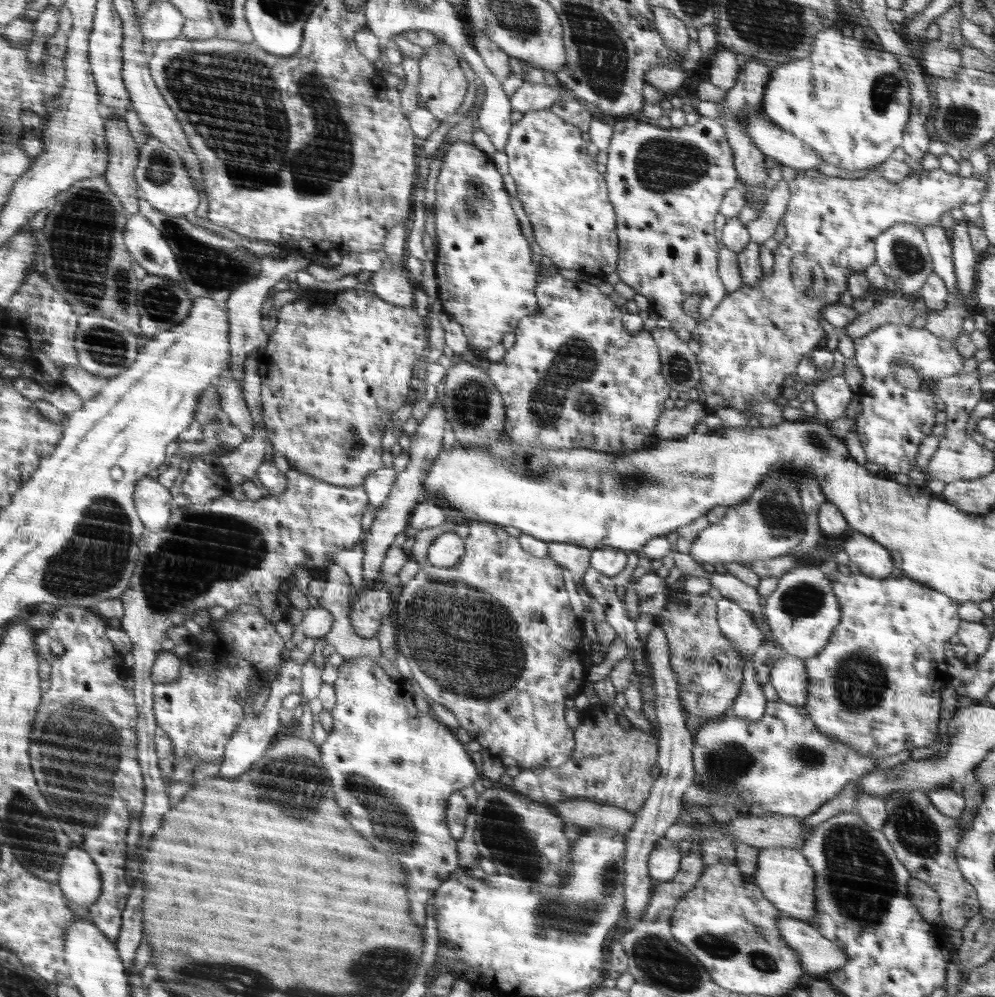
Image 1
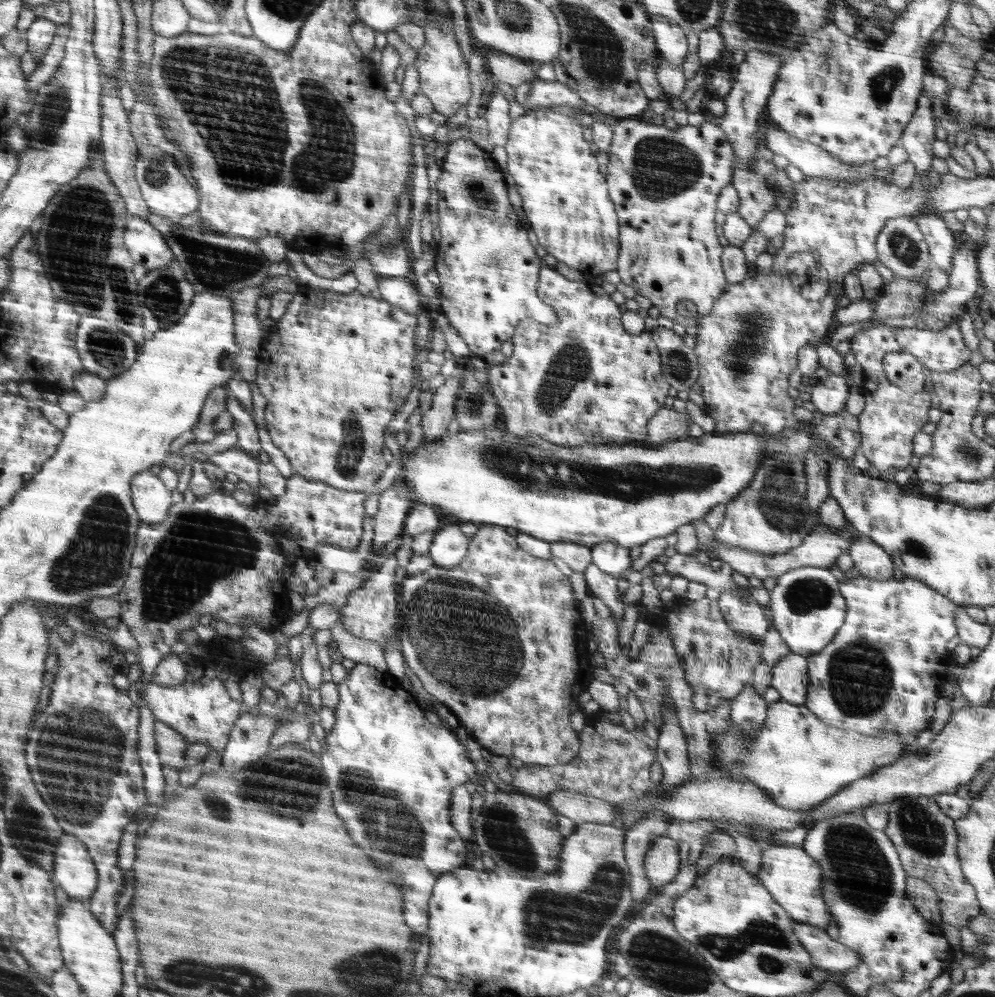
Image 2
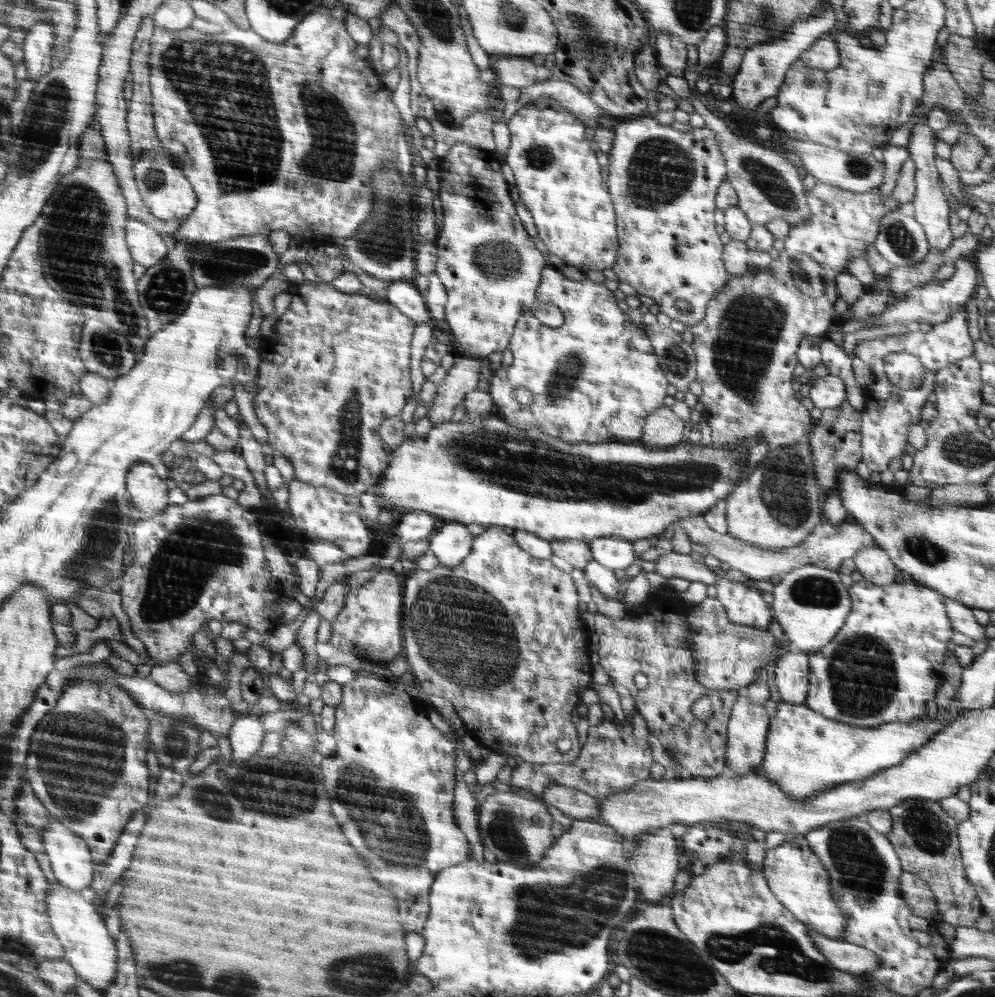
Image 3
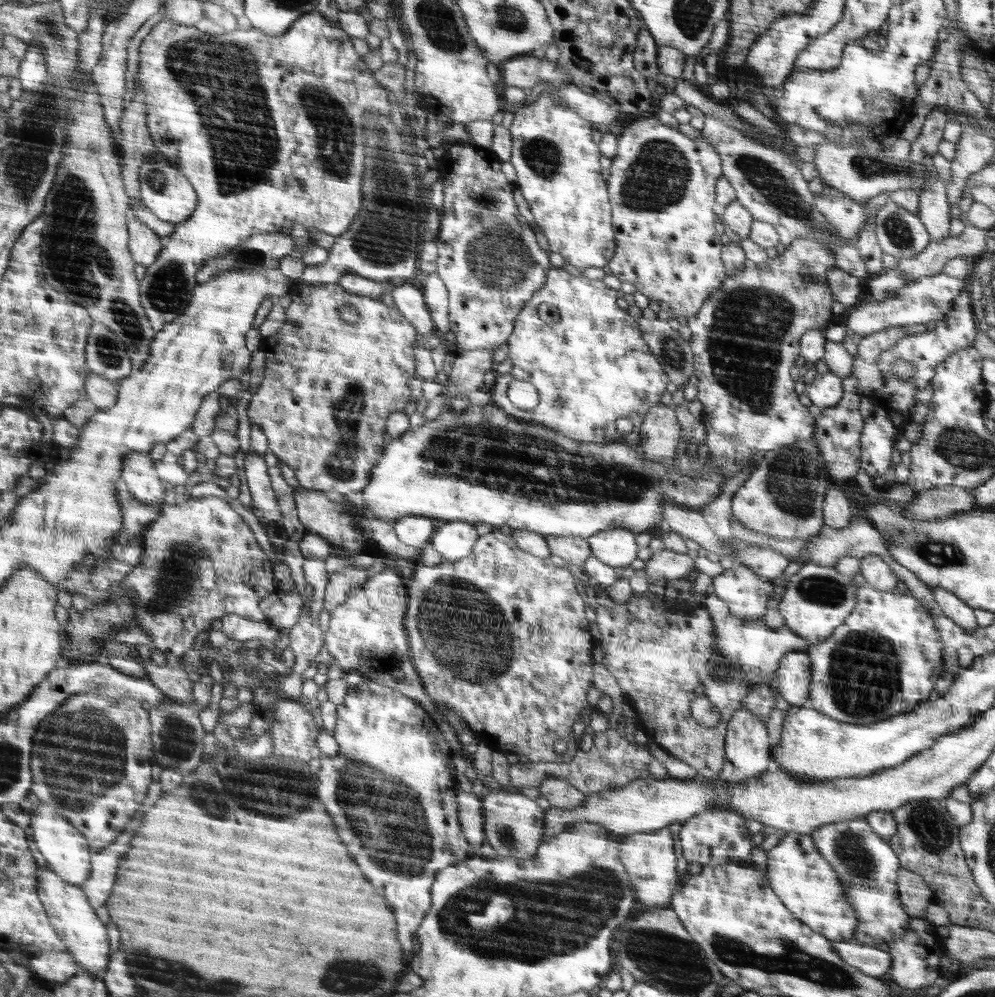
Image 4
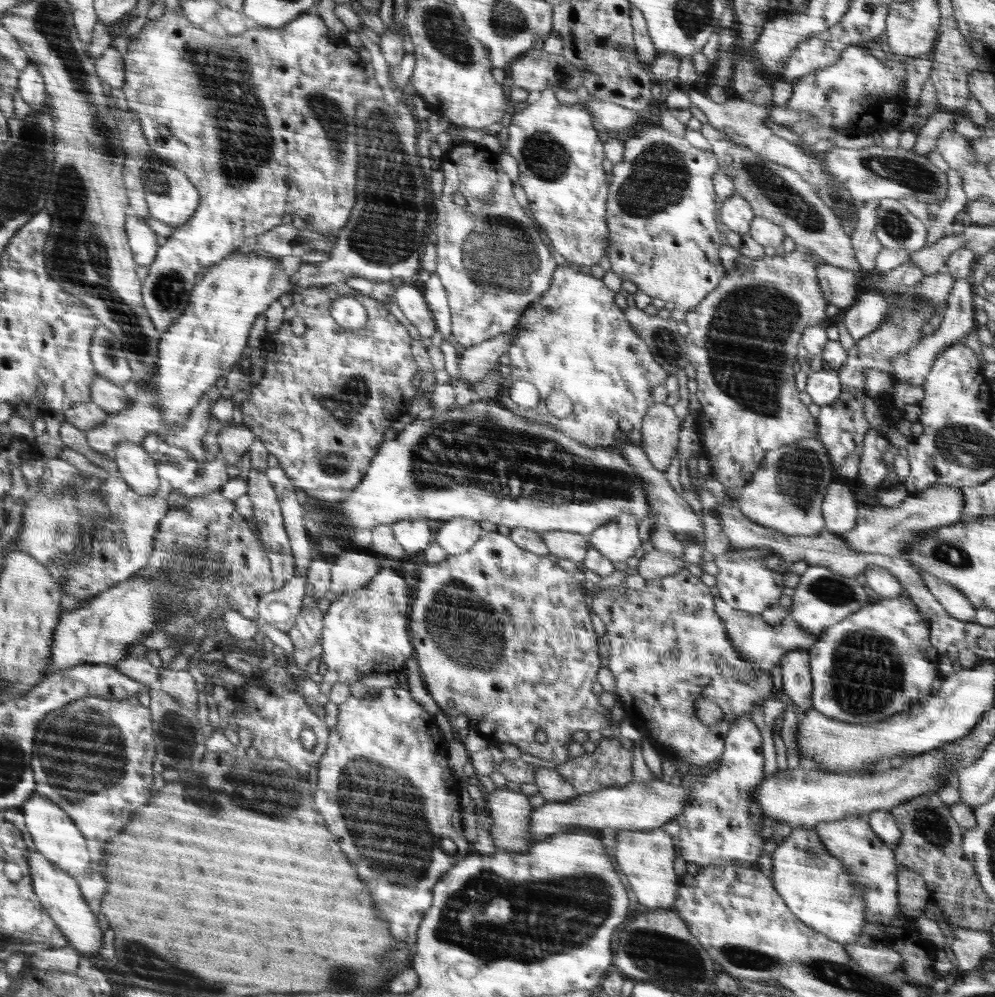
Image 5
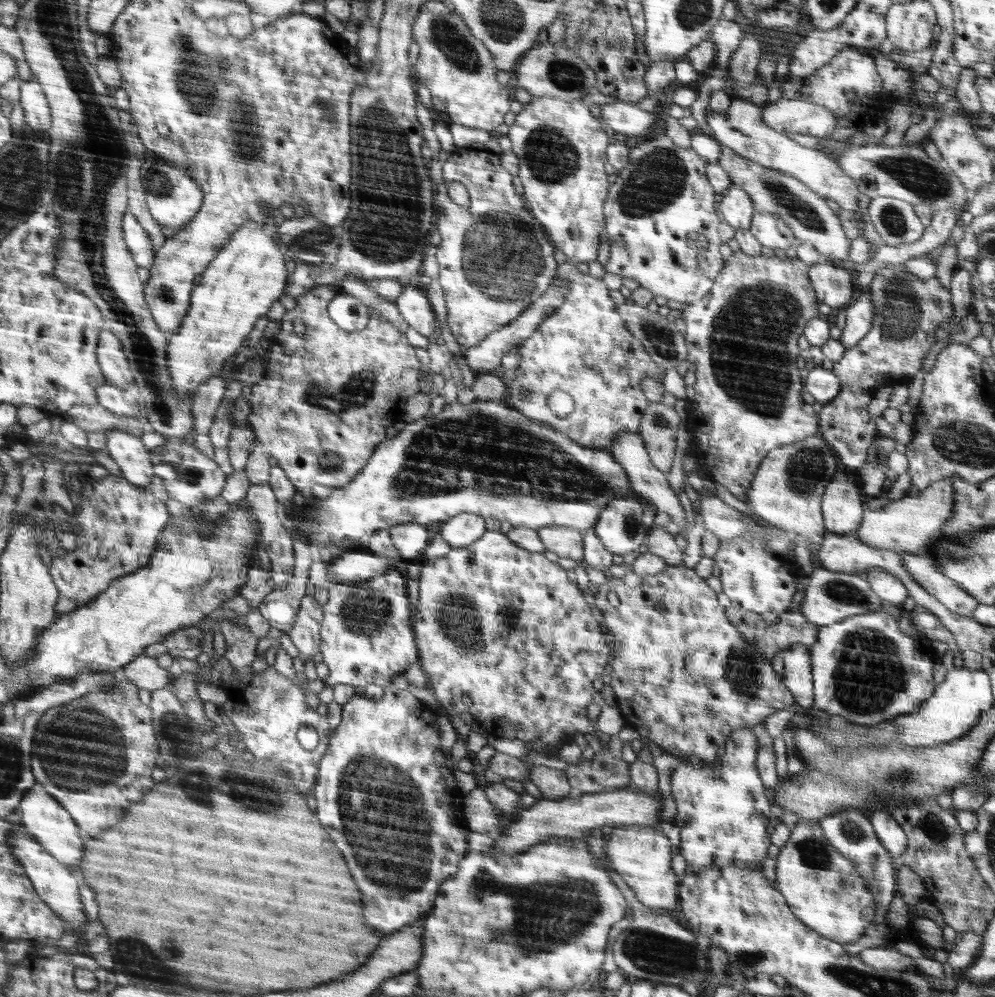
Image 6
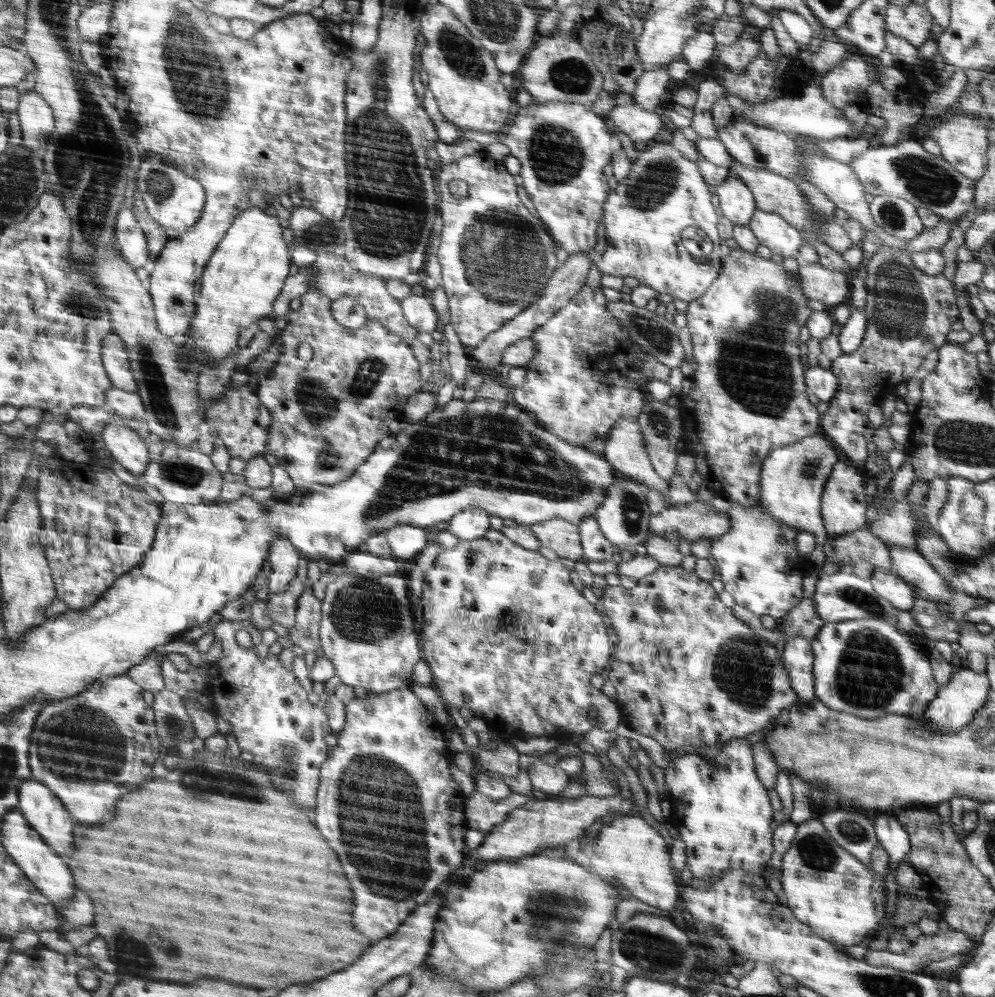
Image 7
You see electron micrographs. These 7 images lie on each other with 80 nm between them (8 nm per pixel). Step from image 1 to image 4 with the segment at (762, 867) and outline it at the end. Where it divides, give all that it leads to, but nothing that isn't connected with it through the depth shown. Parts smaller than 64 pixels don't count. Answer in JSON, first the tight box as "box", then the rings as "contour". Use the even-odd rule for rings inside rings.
{"box":[767,832,857,941],"contour":[[[790,832],[767,852],[767,869],[772,889],[796,918],[832,941],[851,941],[857,928],[857,914],[849,904],[848,892],[840,886],[838,875],[817,849],[813,836]]]}

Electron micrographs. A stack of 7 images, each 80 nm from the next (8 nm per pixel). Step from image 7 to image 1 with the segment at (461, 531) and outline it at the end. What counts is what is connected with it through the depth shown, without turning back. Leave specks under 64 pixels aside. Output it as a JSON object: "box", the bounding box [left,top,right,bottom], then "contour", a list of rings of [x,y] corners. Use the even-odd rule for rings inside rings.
{"box":[427,531,465,569],"contour":[[[454,531],[442,534],[428,548],[427,559],[432,566],[449,569],[456,566],[465,554],[465,541]]]}

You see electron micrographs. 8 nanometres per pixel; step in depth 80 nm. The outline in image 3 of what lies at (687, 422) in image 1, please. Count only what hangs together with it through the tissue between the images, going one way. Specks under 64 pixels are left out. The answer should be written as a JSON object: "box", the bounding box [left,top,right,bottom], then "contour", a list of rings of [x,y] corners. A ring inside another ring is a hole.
{"box":[641,406,686,451],"contour":[[[662,406],[650,413],[645,421],[641,444],[646,450],[659,451],[676,446],[686,439],[686,435],[685,422],[670,407]]]}

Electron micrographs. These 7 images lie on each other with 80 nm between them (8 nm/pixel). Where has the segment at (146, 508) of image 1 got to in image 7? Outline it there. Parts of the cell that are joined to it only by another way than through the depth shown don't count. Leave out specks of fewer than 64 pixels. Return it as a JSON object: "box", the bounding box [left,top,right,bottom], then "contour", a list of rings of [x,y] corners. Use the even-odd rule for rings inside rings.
{"box":[101,414,149,478],"contour":[[[118,414],[109,418],[101,432],[105,448],[110,450],[111,458],[140,478],[149,466],[148,443],[134,432]]]}

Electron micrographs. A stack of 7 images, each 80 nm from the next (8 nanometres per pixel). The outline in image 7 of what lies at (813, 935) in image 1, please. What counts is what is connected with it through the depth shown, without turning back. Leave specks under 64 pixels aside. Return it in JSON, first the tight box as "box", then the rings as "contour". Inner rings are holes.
{"box":[865,928,974,973],"contour":[[[949,928],[947,931],[939,929],[934,936],[920,935],[911,945],[900,954],[892,953],[888,949],[868,950],[865,961],[872,966],[890,966],[897,970],[918,973],[923,972],[925,966],[931,962],[972,951],[974,941],[964,931]]]}

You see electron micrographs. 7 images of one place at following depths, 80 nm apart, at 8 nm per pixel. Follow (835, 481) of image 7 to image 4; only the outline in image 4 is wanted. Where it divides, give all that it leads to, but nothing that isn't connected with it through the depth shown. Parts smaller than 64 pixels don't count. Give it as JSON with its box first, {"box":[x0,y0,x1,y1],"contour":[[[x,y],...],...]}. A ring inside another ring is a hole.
{"box":[823,485,855,529],"contour":[[[831,485],[824,500],[823,521],[825,524],[835,529],[844,529],[845,526],[850,525],[852,516],[855,516],[850,504],[852,502],[844,494],[844,489],[841,490],[839,485]]]}

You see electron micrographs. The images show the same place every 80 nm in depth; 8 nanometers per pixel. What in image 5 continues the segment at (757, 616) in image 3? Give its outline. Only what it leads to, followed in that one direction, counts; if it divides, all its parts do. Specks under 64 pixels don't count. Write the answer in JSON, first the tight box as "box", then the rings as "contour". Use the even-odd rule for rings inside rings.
{"box":[715,547,784,615],"contour":[[[733,547],[730,551],[715,558],[719,570],[716,577],[716,588],[725,604],[736,611],[758,615],[761,615],[766,608],[770,608],[772,604],[782,604],[779,599],[784,594],[784,575],[770,571],[770,566],[764,559],[732,560],[729,556],[731,551],[734,551]]]}

